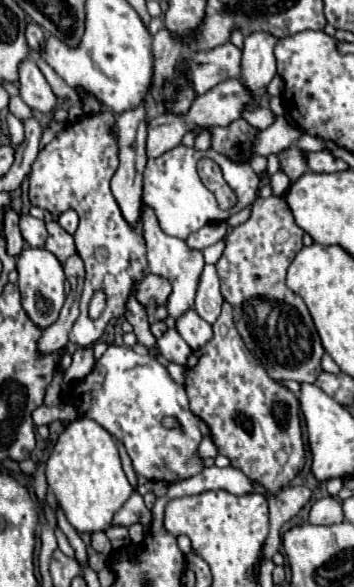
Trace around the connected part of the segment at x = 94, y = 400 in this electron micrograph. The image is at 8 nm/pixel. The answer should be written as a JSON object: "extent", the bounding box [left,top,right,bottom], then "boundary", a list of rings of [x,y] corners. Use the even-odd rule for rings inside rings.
{"extent":[73,345,203,483],"boundary":[[[109,345],[105,355],[73,389],[73,393],[83,415],[91,417],[125,443],[137,475],[143,475],[149,481],[175,483],[193,477],[203,469],[201,459],[195,457],[197,445],[203,437],[199,419],[189,411],[185,387],[175,383],[167,367],[163,367],[155,357],[139,355],[129,347]],[[167,415],[177,417],[183,425],[183,433],[179,429],[163,427],[163,417]]]}

